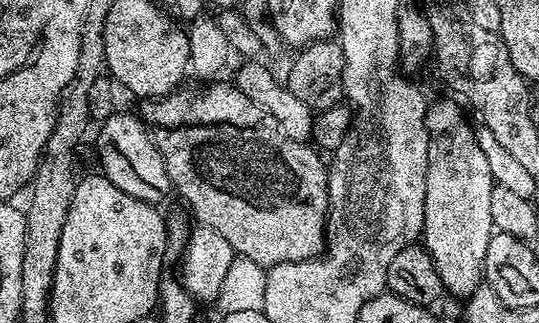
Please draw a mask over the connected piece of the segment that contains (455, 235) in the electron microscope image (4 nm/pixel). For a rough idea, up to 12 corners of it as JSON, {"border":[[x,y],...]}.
{"border":[[451,99],[427,109],[421,243],[444,292],[481,285],[497,184]]}

